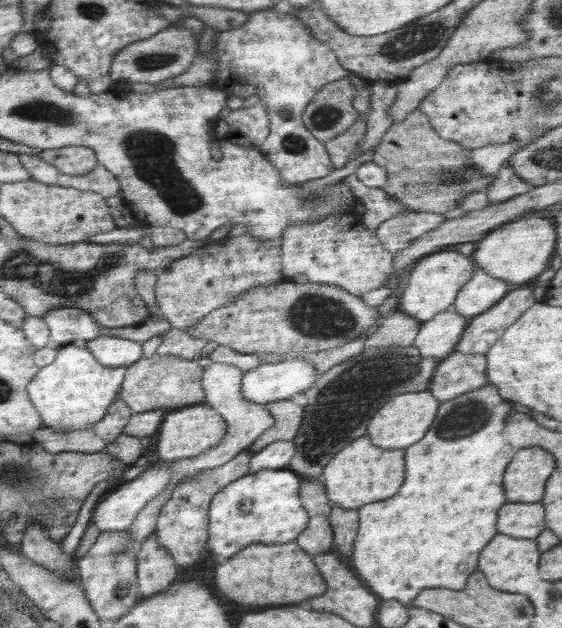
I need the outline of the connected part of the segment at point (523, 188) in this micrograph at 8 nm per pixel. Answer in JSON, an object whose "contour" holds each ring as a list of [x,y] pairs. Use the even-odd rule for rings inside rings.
{"contour":[[[504,164],[497,171],[497,175],[485,192],[488,194],[492,205],[511,200],[513,197],[522,195],[532,188],[528,182],[516,175],[516,172],[508,164]]]}

